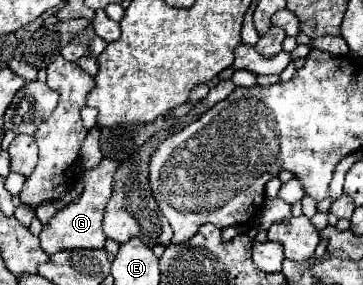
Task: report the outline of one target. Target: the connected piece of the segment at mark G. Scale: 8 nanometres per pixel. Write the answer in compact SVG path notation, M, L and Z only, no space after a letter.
M104 161L96 167L96 169L88 169L82 175L82 183L84 183L84 191L80 195L80 199L76 203L66 205L62 211L58 211L42 229L40 233L40 241L42 241L42 249L48 255L54 255L58 251L64 249L102 249L106 235L102 231L102 215L104 215L104 207L112 195L112 177L118 169L118 161Z

